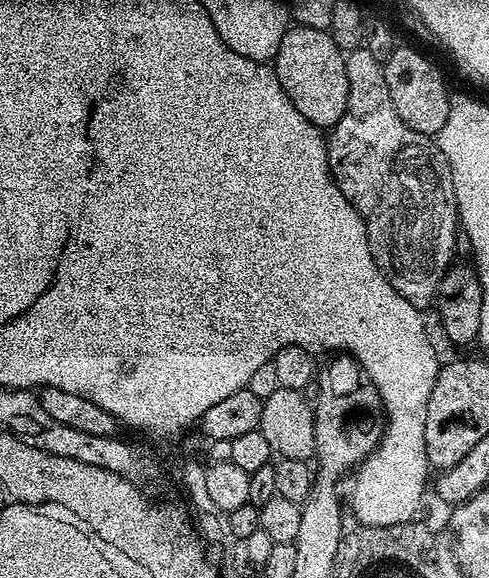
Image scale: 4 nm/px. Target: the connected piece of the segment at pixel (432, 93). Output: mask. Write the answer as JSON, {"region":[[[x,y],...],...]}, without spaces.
{"region":[[[397,47],[393,51],[393,55],[389,55],[389,59],[383,62],[383,74],[385,83],[389,83],[389,99],[393,99],[393,107],[397,107],[397,115],[401,115],[404,123],[418,133],[438,135],[441,127],[445,127],[445,119],[449,119],[449,107],[451,106],[447,85],[443,82],[438,67],[425,54],[418,53],[415,49]]]}

